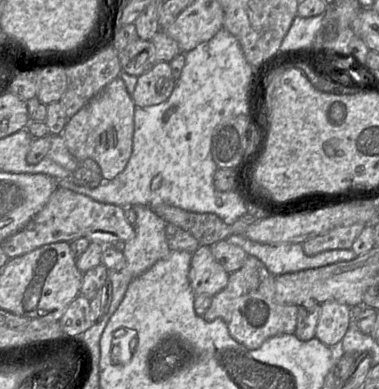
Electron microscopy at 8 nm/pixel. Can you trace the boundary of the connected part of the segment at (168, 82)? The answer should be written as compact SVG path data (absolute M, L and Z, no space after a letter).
M156 62L150 70L138 76L132 94L135 106L148 107L165 102L175 83L169 62Z

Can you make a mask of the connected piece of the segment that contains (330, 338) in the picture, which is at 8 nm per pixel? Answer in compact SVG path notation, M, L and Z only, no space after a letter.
M327 301L321 304L321 311L315 337L323 344L338 349L351 322L351 308L337 301Z

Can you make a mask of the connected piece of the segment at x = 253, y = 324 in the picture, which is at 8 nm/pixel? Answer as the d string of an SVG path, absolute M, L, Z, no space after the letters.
M247 256L243 266L229 275L227 286L212 296L211 305L202 316L206 321L221 318L231 337L249 350L258 349L267 339L294 334L298 306L279 303L275 293L275 276L254 256Z

